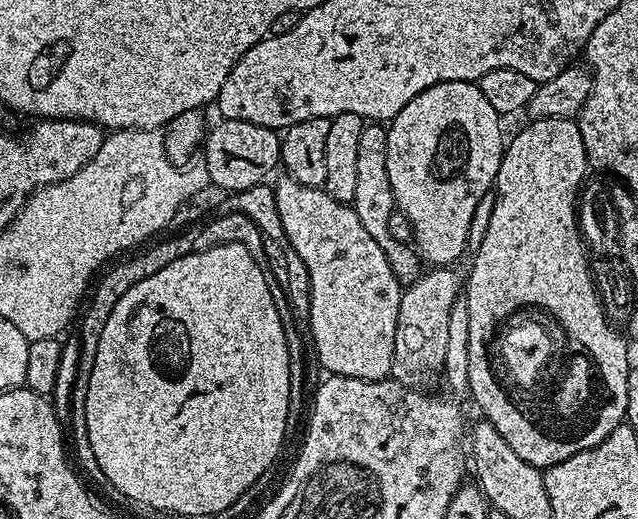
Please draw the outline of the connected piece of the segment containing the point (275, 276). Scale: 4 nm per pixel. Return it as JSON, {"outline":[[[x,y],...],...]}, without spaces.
{"outline":[[[271,189],[263,190],[256,192],[261,192],[261,194],[253,193],[251,195],[251,197],[253,196],[252,203],[249,206],[244,206],[242,212],[246,216],[250,216],[250,220],[254,220],[254,224],[258,224],[258,228],[262,232],[266,273],[269,282],[273,286],[279,287],[280,294],[283,294],[284,308],[288,313],[288,323],[291,323],[297,337],[302,338],[300,362],[303,365],[303,373],[311,379],[315,375],[315,370],[318,370],[318,359],[316,357],[316,345],[312,342],[312,317],[310,316],[312,285],[308,279],[308,269],[306,264],[302,264],[298,252],[294,252],[294,248],[282,228],[282,220],[278,216],[278,208],[276,207],[275,193]]]}

